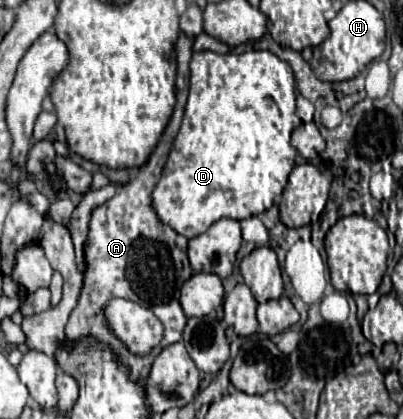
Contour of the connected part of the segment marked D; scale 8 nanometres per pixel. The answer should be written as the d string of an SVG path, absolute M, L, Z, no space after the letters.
M249 49L241 54L217 54L217 52L195 52L193 60L191 60L191 84L189 84L189 98L187 98L187 106L185 106L185 116L183 116L183 124L179 134L173 140L171 152L169 152L169 166L163 166L161 178L151 194L151 208L155 210L157 218L171 226L177 234L185 236L185 238L195 238L201 232L205 232L213 222L221 220L221 218L231 218L231 220L245 220L249 216L257 216L265 210L269 210L275 202L277 196L281 196L285 184L287 184L287 176L295 166L295 148L289 144L291 132L301 124L301 118L295 114L295 76L293 70L289 68L289 64L285 64L283 60L279 60L273 52L267 50Z

